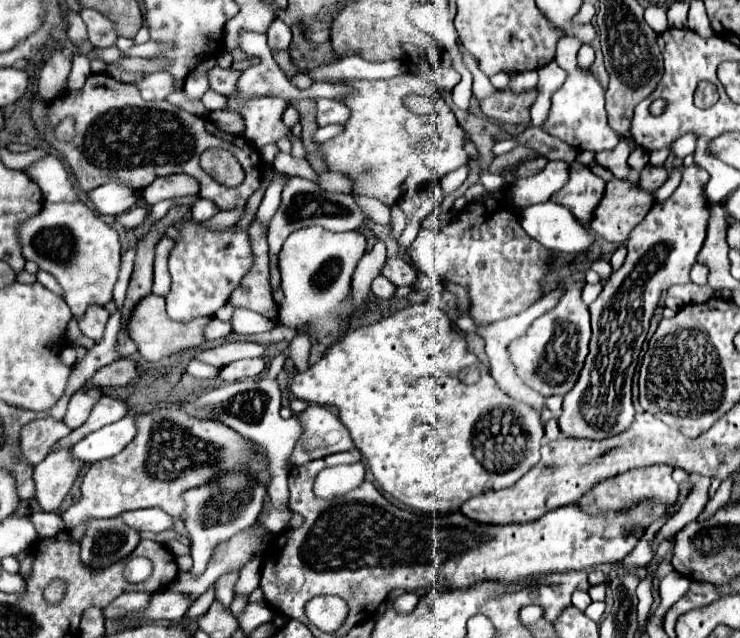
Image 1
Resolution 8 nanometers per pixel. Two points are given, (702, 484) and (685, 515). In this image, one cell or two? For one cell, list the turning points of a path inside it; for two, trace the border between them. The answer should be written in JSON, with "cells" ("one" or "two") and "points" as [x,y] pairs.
{"cells":"one","points":[[697,501]]}

